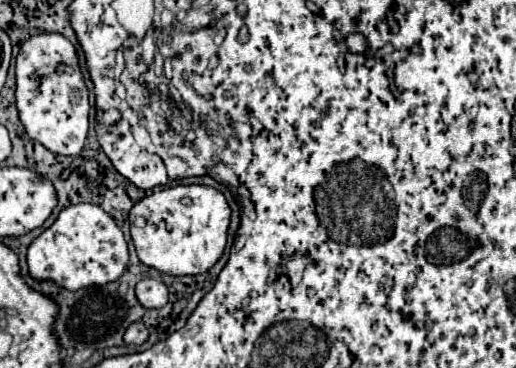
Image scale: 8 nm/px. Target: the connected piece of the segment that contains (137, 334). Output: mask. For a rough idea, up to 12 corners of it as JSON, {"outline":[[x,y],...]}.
{"outline":[[131,323],[123,341],[141,345],[147,339],[147,327],[143,323]]}

